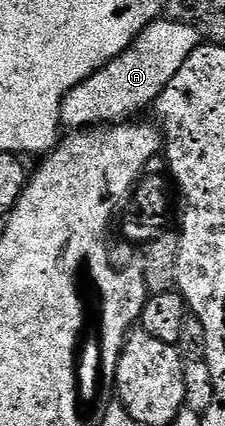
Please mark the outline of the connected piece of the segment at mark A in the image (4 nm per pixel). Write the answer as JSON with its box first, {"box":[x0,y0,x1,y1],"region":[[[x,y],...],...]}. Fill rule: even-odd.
{"box":[61,17,203,130],"region":[[[169,17],[156,19],[118,57],[94,72],[86,81],[75,86],[62,99],[61,124],[71,130],[111,125],[155,104],[157,97],[168,87],[175,73],[182,69],[186,58],[203,44],[195,24],[172,21]]]}

